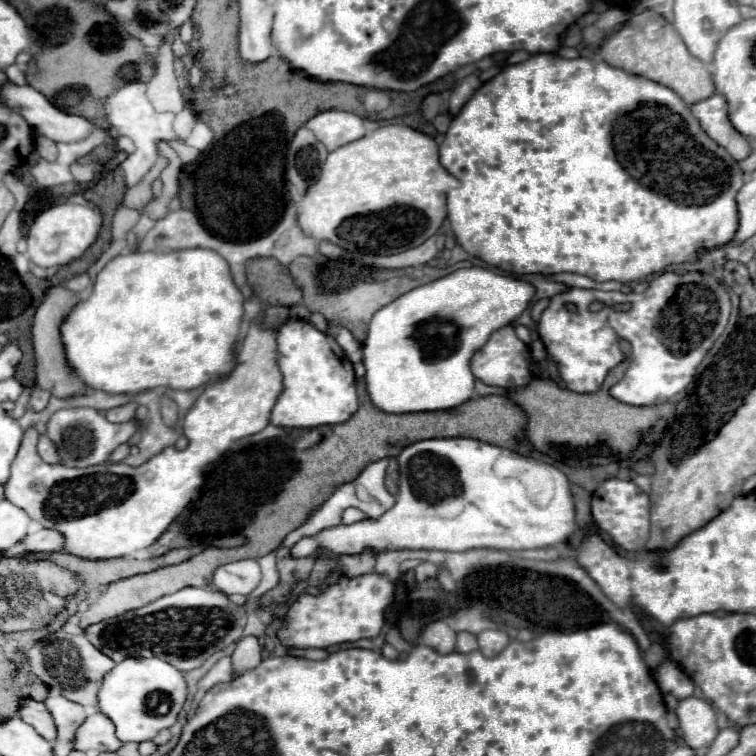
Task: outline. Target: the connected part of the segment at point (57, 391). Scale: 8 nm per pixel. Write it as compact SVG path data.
M54 285L46 291L46 295L44 295L42 303L36 307L36 313L32 319L32 343L34 343L34 353L36 353L36 387L44 389L56 397L74 395L84 387L80 383L80 379L76 379L76 375L72 375L72 371L64 363L64 349L60 343L60 331L58 331L60 319L64 319L64 315L78 301L80 301L78 293L74 293L62 285Z

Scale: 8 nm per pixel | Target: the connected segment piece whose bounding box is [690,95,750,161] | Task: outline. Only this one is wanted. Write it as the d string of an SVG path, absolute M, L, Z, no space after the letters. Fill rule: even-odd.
M712 95L704 101L698 101L690 107L690 111L700 121L700 127L706 131L706 135L720 147L724 147L736 161L748 155L748 139L744 139L728 123L728 111L722 95Z

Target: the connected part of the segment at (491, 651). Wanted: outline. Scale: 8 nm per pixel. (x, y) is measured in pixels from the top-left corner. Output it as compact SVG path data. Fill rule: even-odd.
M488 629L488 631L482 631L482 633L478 635L480 651L482 651L486 657L498 655L508 643L510 643L508 633L506 633L506 631L500 631L500 629Z

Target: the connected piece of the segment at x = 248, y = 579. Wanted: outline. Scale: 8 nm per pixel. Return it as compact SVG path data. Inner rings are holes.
M240 559L220 565L214 571L214 585L224 593L250 595L260 581L260 567L254 559Z

